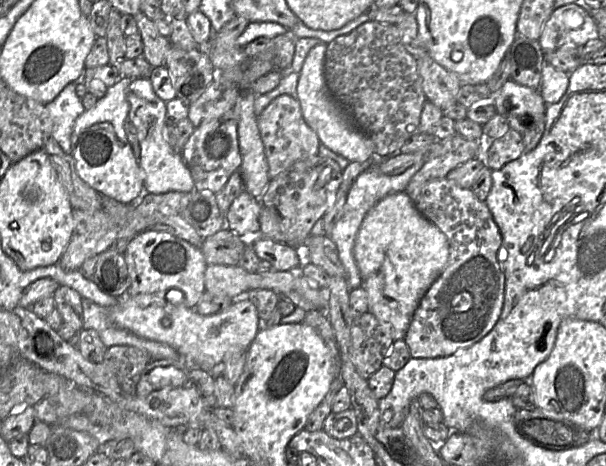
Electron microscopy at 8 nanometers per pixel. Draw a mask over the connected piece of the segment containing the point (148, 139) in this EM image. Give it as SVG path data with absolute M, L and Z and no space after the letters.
M134 79L127 89L127 100L130 105L128 121L136 128L140 146L138 164L143 172L144 191L149 194L193 191L194 181L181 153L175 151L165 140L166 102L156 95L150 79Z

